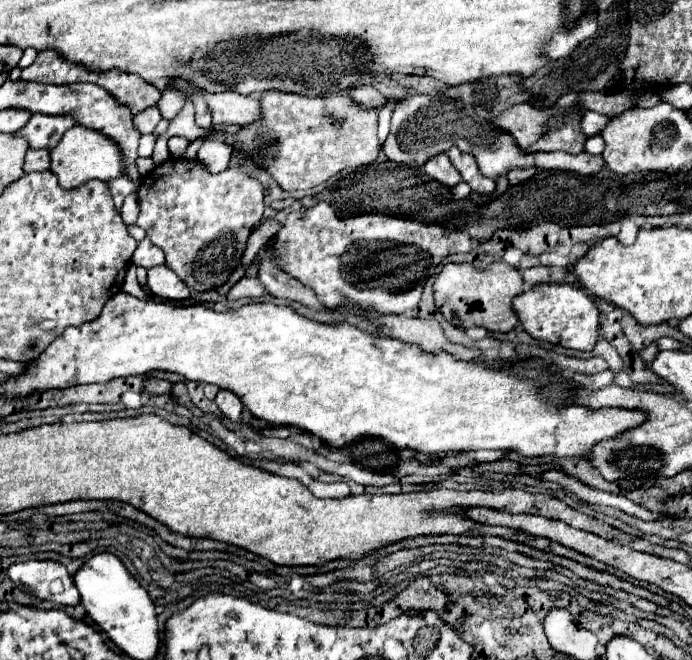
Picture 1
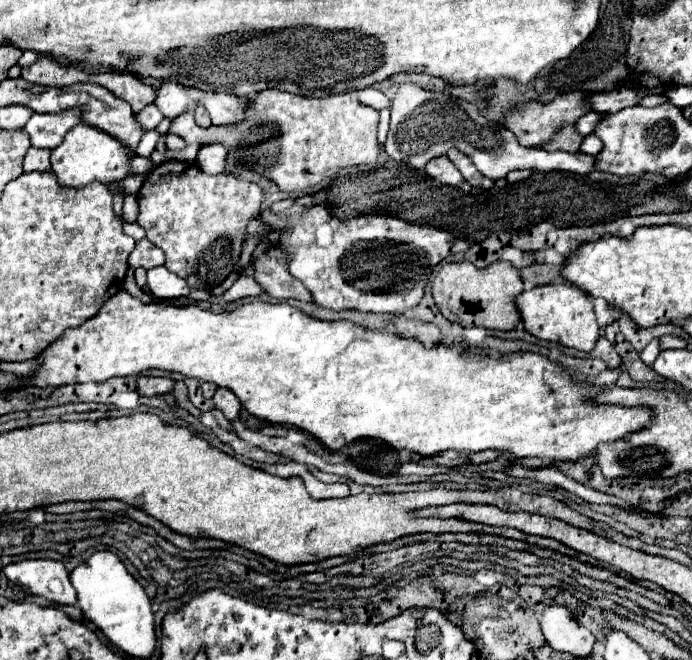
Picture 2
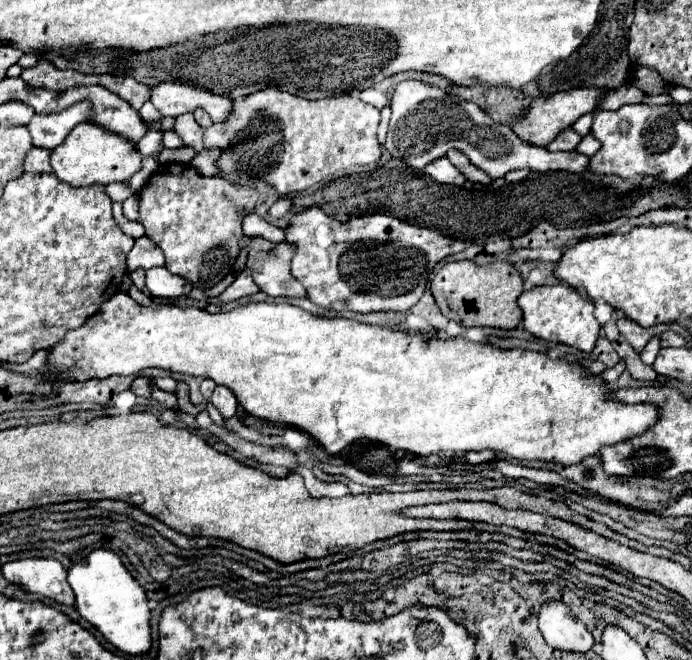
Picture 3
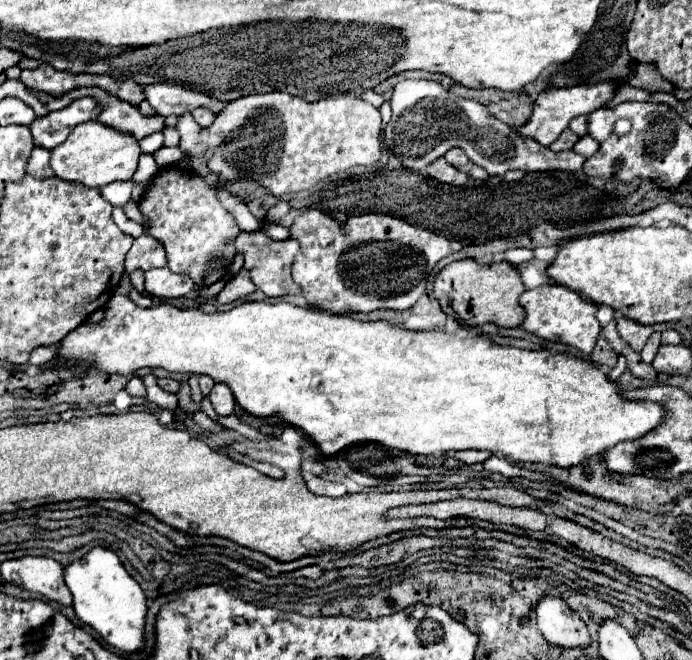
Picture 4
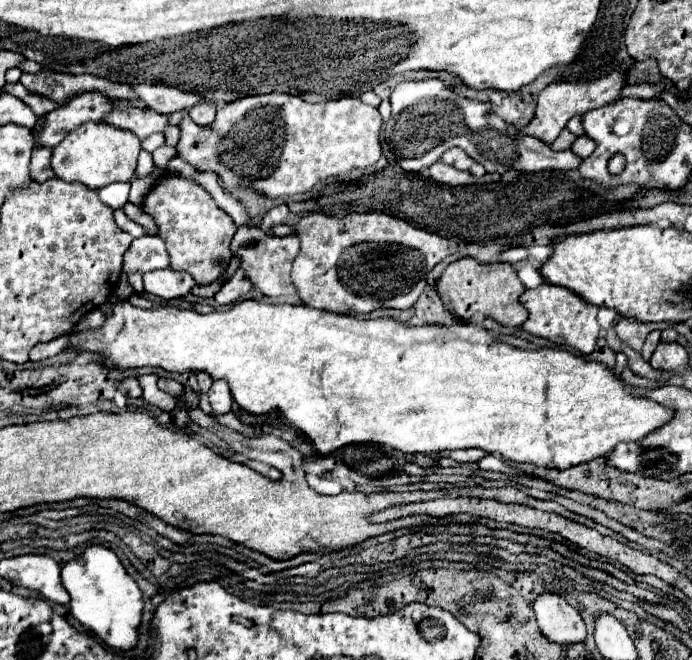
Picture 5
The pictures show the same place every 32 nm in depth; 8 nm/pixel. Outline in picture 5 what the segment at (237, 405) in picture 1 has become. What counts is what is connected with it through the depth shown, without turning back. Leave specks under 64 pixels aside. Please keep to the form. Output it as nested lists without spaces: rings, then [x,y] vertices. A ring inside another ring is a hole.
[[[216,380],[212,384],[212,388],[208,390],[208,398],[210,398],[210,404],[212,404],[212,410],[216,414],[228,414],[232,410],[232,394],[230,394],[230,388],[228,384],[224,384],[222,380]]]

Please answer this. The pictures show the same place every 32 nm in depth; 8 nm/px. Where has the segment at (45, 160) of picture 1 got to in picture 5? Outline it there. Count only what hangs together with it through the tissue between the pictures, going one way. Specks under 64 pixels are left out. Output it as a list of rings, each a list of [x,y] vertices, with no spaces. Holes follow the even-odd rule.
[[[34,148],[32,160],[30,160],[30,176],[34,180],[50,180],[54,178],[54,172],[50,168],[52,150],[50,148]]]

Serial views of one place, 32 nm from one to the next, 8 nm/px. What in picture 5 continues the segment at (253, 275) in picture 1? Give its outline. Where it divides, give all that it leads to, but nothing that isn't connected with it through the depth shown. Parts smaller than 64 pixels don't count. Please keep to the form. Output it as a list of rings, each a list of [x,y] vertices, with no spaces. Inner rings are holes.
[[[238,270],[238,272],[222,286],[222,290],[214,296],[214,300],[216,300],[216,304],[232,304],[232,302],[236,302],[238,298],[246,296],[250,290],[252,290],[252,282],[246,278],[244,270]]]

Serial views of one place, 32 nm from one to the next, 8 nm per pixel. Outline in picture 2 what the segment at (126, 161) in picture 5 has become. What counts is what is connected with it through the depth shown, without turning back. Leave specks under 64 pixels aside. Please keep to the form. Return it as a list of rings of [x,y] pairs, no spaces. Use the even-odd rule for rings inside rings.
[[[86,124],[74,126],[64,136],[62,144],[56,146],[56,150],[52,150],[50,162],[52,162],[52,172],[56,174],[58,182],[68,188],[80,188],[80,186],[90,184],[94,180],[100,180],[104,184],[112,184],[116,180],[130,176],[132,172],[146,174],[152,166],[152,162],[146,158],[140,158],[140,156],[130,158],[118,140],[112,140],[112,136],[100,132],[98,128],[88,128]]]

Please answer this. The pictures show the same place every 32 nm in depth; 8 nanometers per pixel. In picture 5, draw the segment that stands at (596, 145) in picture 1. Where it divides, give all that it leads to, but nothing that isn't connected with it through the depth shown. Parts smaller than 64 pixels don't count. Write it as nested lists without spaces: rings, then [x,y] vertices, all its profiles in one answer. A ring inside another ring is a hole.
[[[580,136],[574,144],[572,144],[572,148],[570,148],[572,152],[576,152],[578,156],[582,156],[582,158],[588,158],[594,150],[596,150],[596,142],[590,138],[590,136]]]

